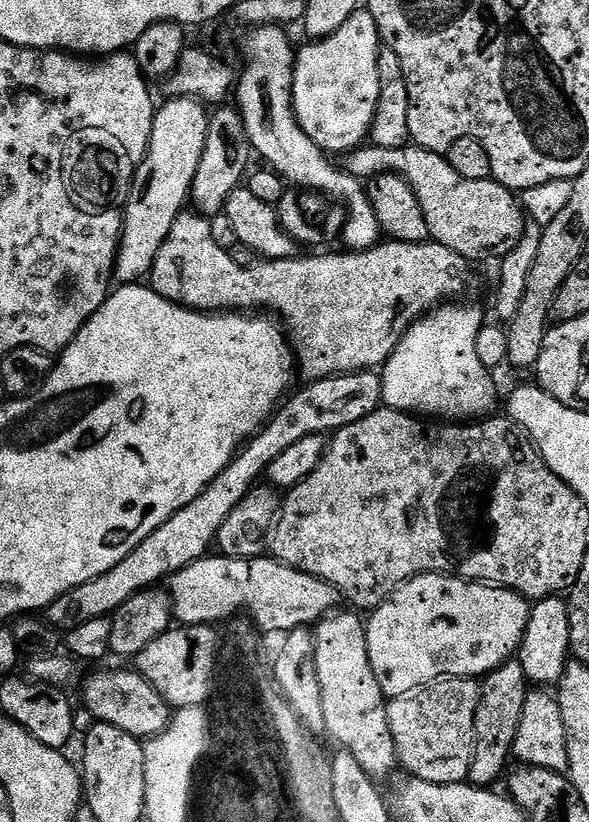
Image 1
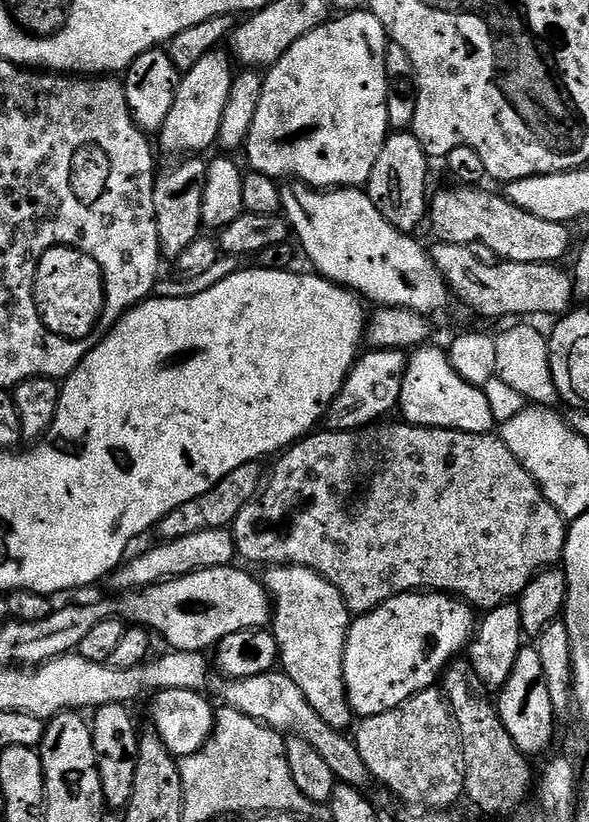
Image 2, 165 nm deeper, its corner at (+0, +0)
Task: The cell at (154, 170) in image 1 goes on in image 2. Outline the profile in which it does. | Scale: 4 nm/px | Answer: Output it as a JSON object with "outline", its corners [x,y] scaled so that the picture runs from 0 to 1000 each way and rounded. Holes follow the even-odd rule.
{"outline":[[[368,61],[350,66],[343,75],[329,75],[329,80],[319,88],[311,89],[304,102],[299,105],[295,129],[289,129],[289,139],[282,139],[282,148],[273,153],[268,169],[272,175],[285,185],[312,185],[306,187],[346,187],[353,179],[362,179],[370,168],[370,153],[377,148],[377,139],[384,135],[384,119],[390,119],[390,105],[397,91],[397,78],[389,64]]]}

